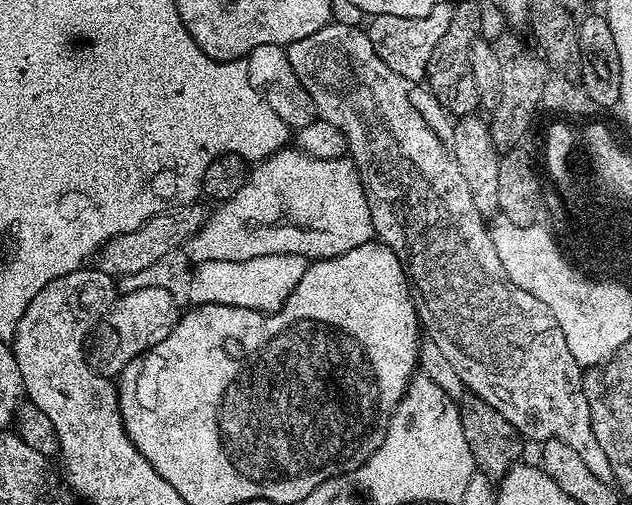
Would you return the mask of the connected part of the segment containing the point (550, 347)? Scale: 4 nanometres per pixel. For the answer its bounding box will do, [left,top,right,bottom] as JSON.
[286,23,612,482]

